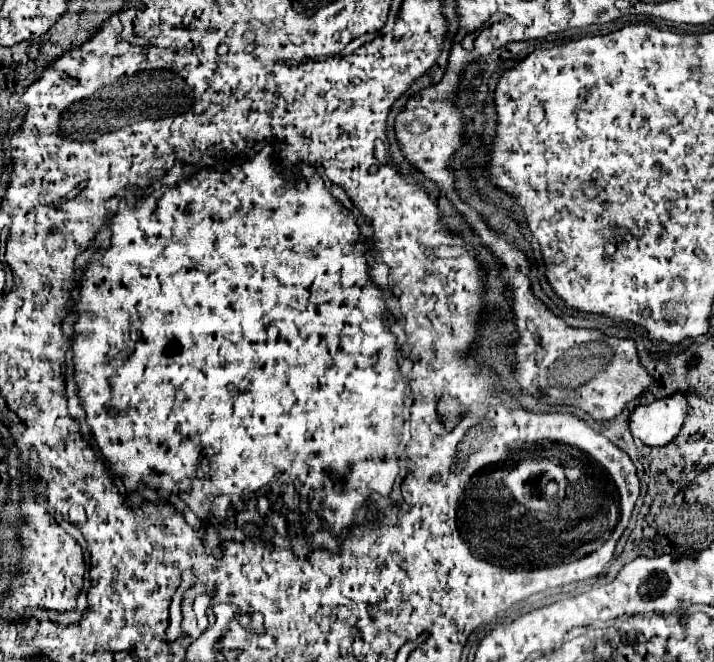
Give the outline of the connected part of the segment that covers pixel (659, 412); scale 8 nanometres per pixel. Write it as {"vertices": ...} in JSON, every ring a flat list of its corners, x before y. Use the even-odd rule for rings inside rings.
{"vertices":[[674,394,666,400,654,400,650,404,636,406,630,414,628,426,634,438,644,446,666,446,682,428,688,412,686,396]]}

